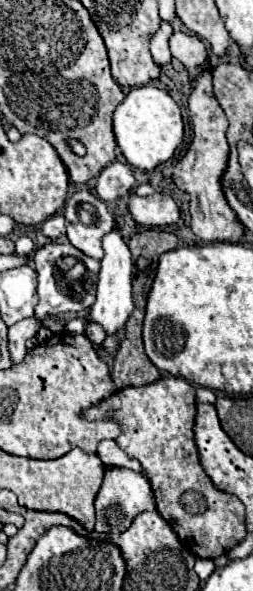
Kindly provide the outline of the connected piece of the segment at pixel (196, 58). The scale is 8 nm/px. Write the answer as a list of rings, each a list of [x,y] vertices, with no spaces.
[[[175,30],[173,36],[169,38],[169,48],[173,58],[183,62],[183,66],[189,70],[189,80],[195,80],[203,70],[203,66],[207,64],[207,56],[209,56],[203,40],[189,32]]]

